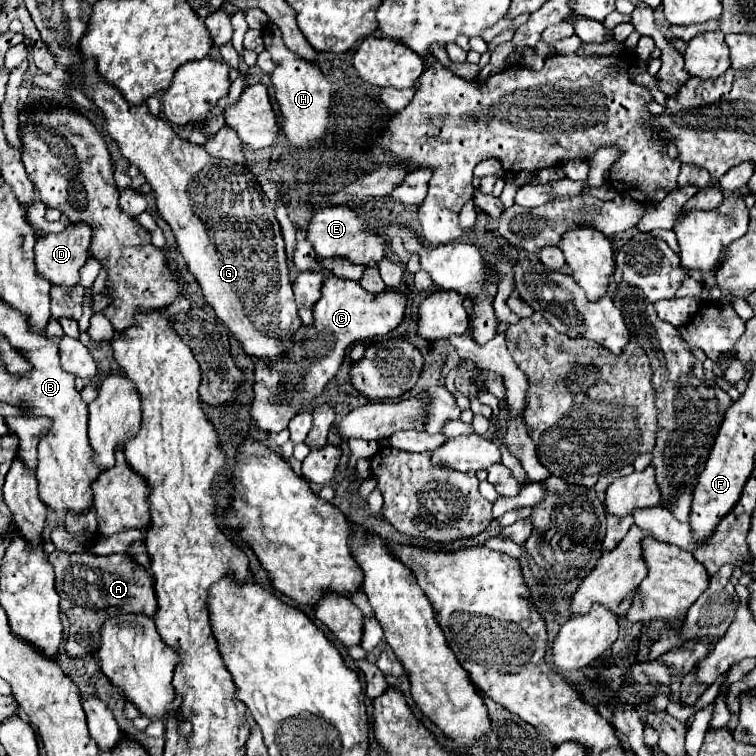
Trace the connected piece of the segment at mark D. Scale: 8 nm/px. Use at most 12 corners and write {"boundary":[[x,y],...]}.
{"boundary":[[69,224],[37,238],[37,274],[73,288],[91,228]]}

